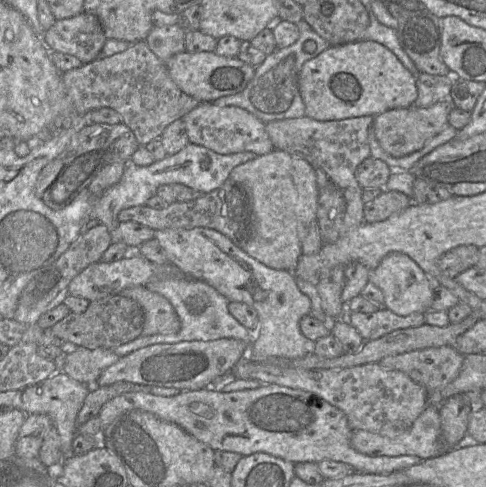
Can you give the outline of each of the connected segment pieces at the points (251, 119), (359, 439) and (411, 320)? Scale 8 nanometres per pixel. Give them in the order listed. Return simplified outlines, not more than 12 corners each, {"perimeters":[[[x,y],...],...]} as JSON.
{"perimeters":[[[201,102],[181,119],[190,143],[218,154],[274,150],[265,123]],[[428,404],[396,436],[354,430],[352,447],[369,456],[440,453],[440,406]],[[346,312],[364,341],[425,324],[424,313]]]}

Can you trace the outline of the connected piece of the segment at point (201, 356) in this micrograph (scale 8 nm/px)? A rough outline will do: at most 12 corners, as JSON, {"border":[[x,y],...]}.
{"border":[[221,338],[155,344],[106,368],[117,382],[210,387],[248,353]]}

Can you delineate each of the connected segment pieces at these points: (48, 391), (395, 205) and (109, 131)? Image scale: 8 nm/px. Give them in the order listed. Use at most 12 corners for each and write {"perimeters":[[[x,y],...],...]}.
{"perimeters":[[[62,371],[21,391],[20,410],[45,414],[63,457],[91,390]],[[383,190],[364,204],[364,221],[384,221],[411,204],[401,192]],[[122,122],[88,123],[42,169],[35,194],[61,210],[139,146]]]}

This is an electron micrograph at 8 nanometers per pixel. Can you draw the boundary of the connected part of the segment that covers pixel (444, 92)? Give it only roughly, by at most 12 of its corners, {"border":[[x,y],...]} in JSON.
{"border":[[420,73],[413,106],[426,108],[450,99],[461,78]]}

